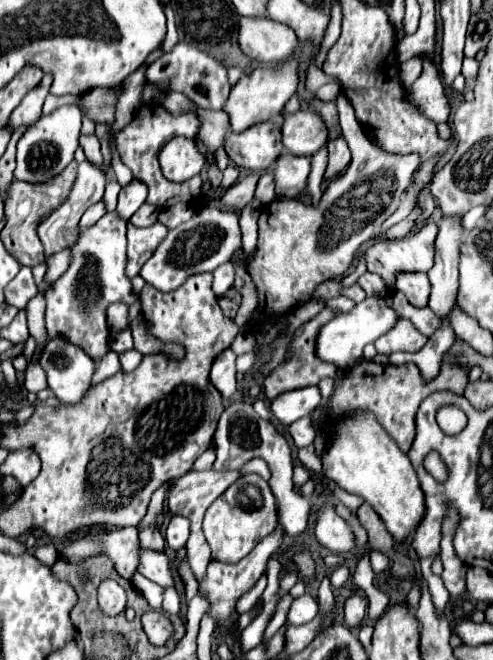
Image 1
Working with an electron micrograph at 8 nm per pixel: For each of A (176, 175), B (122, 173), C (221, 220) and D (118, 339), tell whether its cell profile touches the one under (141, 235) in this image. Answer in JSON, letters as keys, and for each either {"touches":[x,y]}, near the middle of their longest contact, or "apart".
{"A":"apart","B":"apart","C":{"touches":[153,251]},"D":"apart"}

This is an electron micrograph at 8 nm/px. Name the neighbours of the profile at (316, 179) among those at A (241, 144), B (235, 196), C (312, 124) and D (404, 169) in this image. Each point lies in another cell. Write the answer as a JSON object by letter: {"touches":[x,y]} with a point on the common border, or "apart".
{"A":"apart","B":"apart","C":{"touches":[319,149]},"D":{"touches":[320,198]}}

